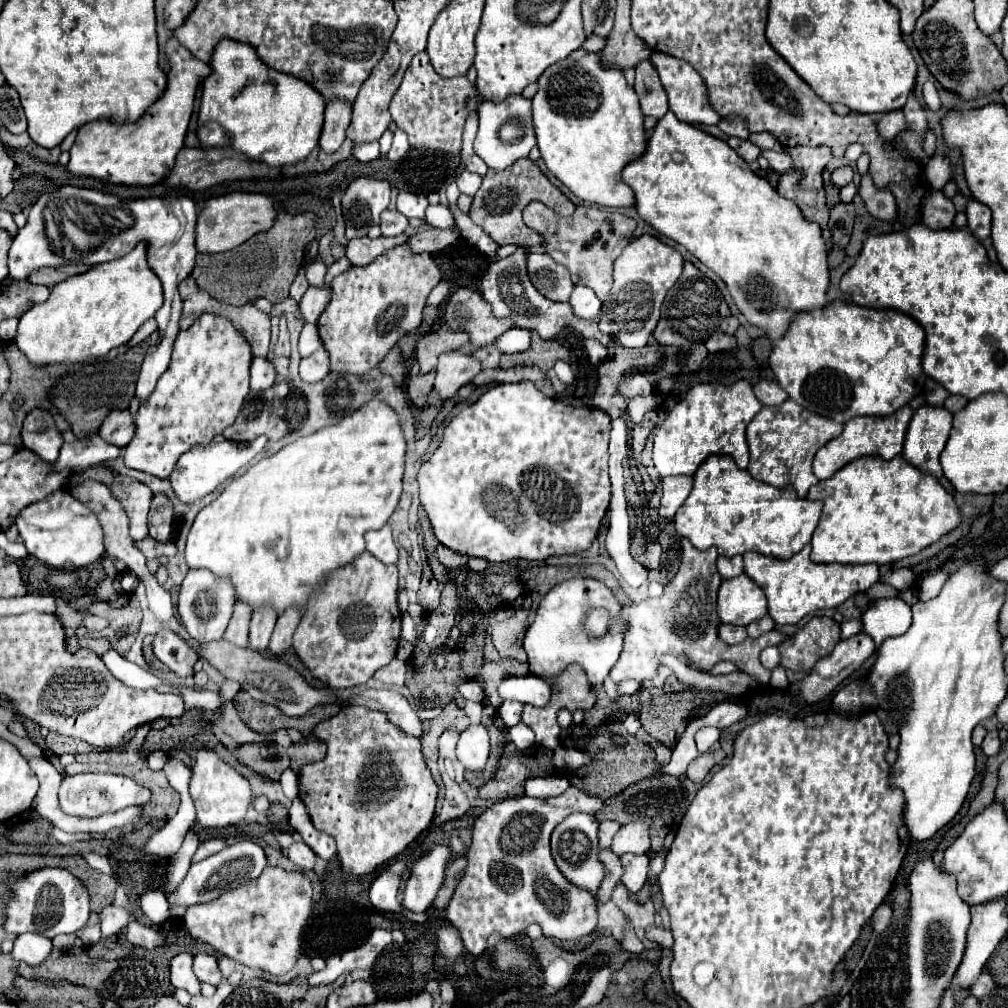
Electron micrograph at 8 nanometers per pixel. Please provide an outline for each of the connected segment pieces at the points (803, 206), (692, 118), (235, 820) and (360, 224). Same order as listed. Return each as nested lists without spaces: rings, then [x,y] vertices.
[[[795,146],[793,150],[785,150],[793,156],[795,160],[795,168],[791,170],[791,174],[783,174],[779,184],[777,184],[777,192],[783,198],[793,200],[803,218],[809,222],[817,222],[821,226],[821,230],[827,234],[827,220],[829,220],[829,208],[825,206],[825,190],[823,190],[823,180],[821,180],[821,172],[827,166],[827,162],[831,160],[831,150],[827,146],[817,146],[817,148],[805,148],[805,146]]]
[[[653,52],[649,62],[655,66],[659,80],[661,80],[661,84],[663,84],[667,96],[669,96],[669,110],[673,110],[679,120],[685,120],[685,122],[691,122],[691,124],[695,124],[695,122],[719,124],[719,116],[715,114],[715,110],[707,102],[705,84],[691,64],[687,64],[685,60],[673,58],[669,54],[663,54],[663,52]]]
[[[201,750],[197,754],[195,766],[193,766],[193,772],[191,772],[189,792],[191,792],[191,798],[195,802],[195,810],[197,810],[195,820],[203,828],[223,828],[223,826],[241,824],[245,820],[249,806],[253,804],[249,780],[245,776],[241,776],[231,764],[223,762],[211,750]]]
[[[357,178],[343,192],[343,216],[347,240],[363,238],[373,226],[381,224],[381,214],[389,206],[391,186],[385,180]]]

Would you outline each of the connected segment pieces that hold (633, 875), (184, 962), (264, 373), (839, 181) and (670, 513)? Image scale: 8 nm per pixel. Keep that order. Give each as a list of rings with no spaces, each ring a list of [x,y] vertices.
[[[625,854],[621,856],[621,862],[625,866],[625,874],[621,882],[629,888],[629,892],[639,892],[643,884],[647,882],[647,870],[649,870],[649,856],[647,854]]]
[[[181,952],[171,960],[171,984],[191,994],[199,994],[199,980],[191,970],[191,960],[193,956],[187,952]]]
[[[255,358],[251,362],[251,390],[267,390],[273,386],[277,370],[271,360]]]
[[[847,164],[847,166],[839,166],[837,170],[833,170],[831,174],[831,182],[837,186],[837,188],[843,188],[845,184],[849,184],[853,180],[853,168]]]
[[[667,476],[663,480],[663,496],[661,496],[661,506],[659,506],[659,516],[661,518],[673,518],[679,506],[685,502],[693,486],[691,476]]]

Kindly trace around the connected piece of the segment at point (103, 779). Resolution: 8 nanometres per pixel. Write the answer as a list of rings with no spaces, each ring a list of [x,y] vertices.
[[[121,774],[65,776],[59,788],[59,808],[69,816],[79,816],[79,818],[99,818],[103,814],[125,810],[129,806],[141,806],[141,804],[147,804],[149,798],[151,798],[149,788]]]

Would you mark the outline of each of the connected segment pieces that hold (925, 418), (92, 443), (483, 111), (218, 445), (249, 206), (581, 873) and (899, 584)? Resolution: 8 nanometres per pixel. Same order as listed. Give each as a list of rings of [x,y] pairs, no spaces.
[[[929,404],[917,408],[907,428],[903,458],[919,470],[935,474],[939,478],[939,454],[949,438],[951,422],[953,414],[947,408],[937,408]]]
[[[99,436],[87,440],[77,440],[75,444],[65,444],[65,448],[61,448],[61,454],[55,462],[57,472],[61,470],[81,470],[81,466],[93,466],[93,464],[101,464],[105,460],[117,458],[121,452],[121,448],[103,442]]]
[[[523,96],[507,98],[505,102],[493,106],[491,102],[481,102],[479,106],[479,130],[475,138],[475,154],[493,170],[505,170],[515,160],[525,158],[535,146],[533,124],[531,124],[531,100]]]
[[[259,436],[251,442],[223,440],[223,442],[211,442],[205,446],[193,446],[189,452],[181,454],[173,472],[169,474],[169,482],[171,482],[175,496],[181,502],[195,502],[195,500],[205,498],[207,494],[215,492],[219,488],[219,484],[223,484],[227,478],[233,478],[239,472],[239,468],[247,466],[265,448],[265,442],[267,442],[267,438]]]
[[[233,192],[221,198],[211,198],[203,206],[203,210],[197,216],[195,226],[195,248],[197,252],[225,252],[231,250],[257,232],[263,232],[271,228],[275,218],[275,202],[265,194],[247,194],[247,192]]]
[[[571,814],[565,822],[557,826],[551,836],[551,854],[561,870],[561,874],[577,888],[587,890],[593,898],[597,898],[597,890],[605,878],[605,866],[599,860],[599,824],[593,814]]]
[[[901,568],[901,570],[897,570],[897,572],[889,572],[887,576],[883,576],[881,578],[883,582],[887,582],[887,584],[891,584],[895,590],[899,590],[899,592],[903,592],[903,590],[907,590],[907,588],[913,588],[913,584],[915,584],[915,576],[913,576],[913,572],[909,570],[909,568]]]

